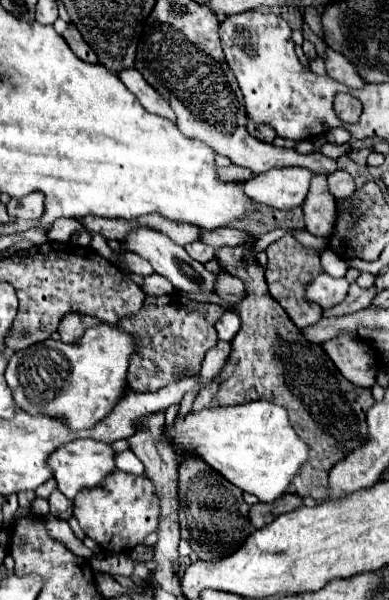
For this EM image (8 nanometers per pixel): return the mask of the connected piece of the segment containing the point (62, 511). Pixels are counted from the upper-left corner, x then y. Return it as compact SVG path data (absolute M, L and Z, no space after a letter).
M55 490L47 500L49 500L49 506L51 506L51 514L53 516L67 520L73 514L73 502L67 500L59 490Z

